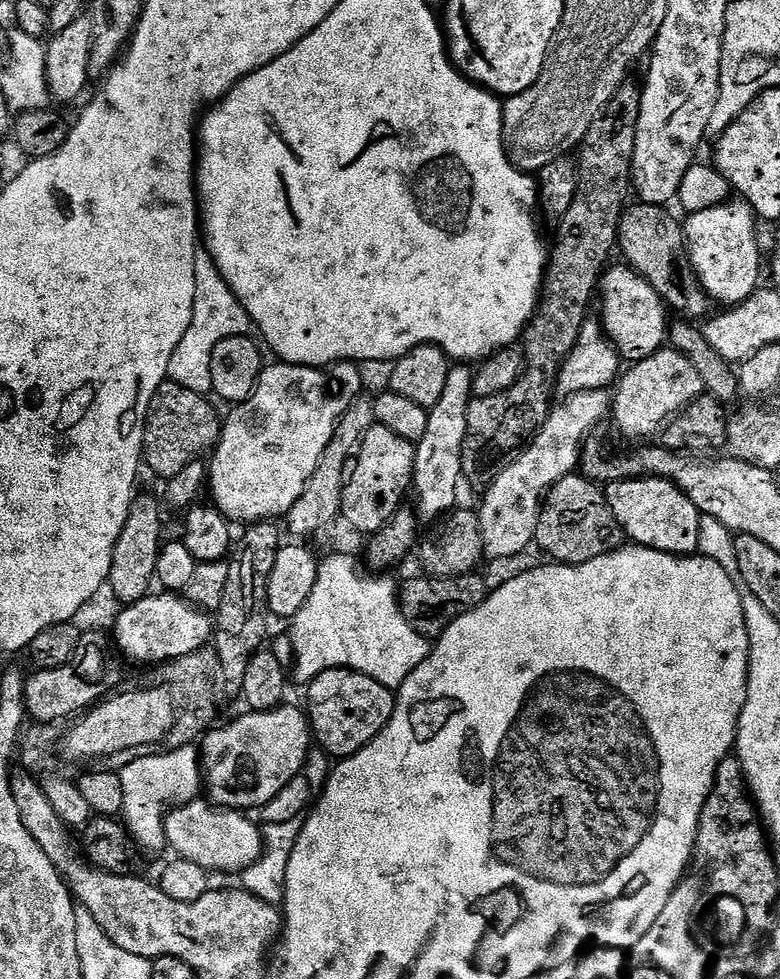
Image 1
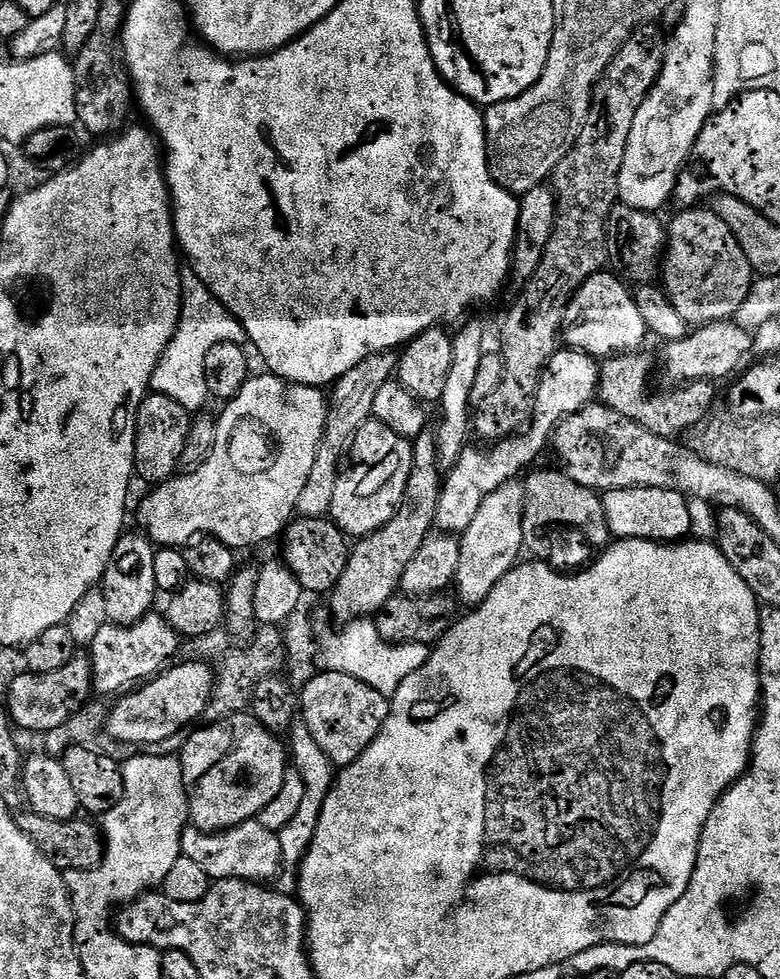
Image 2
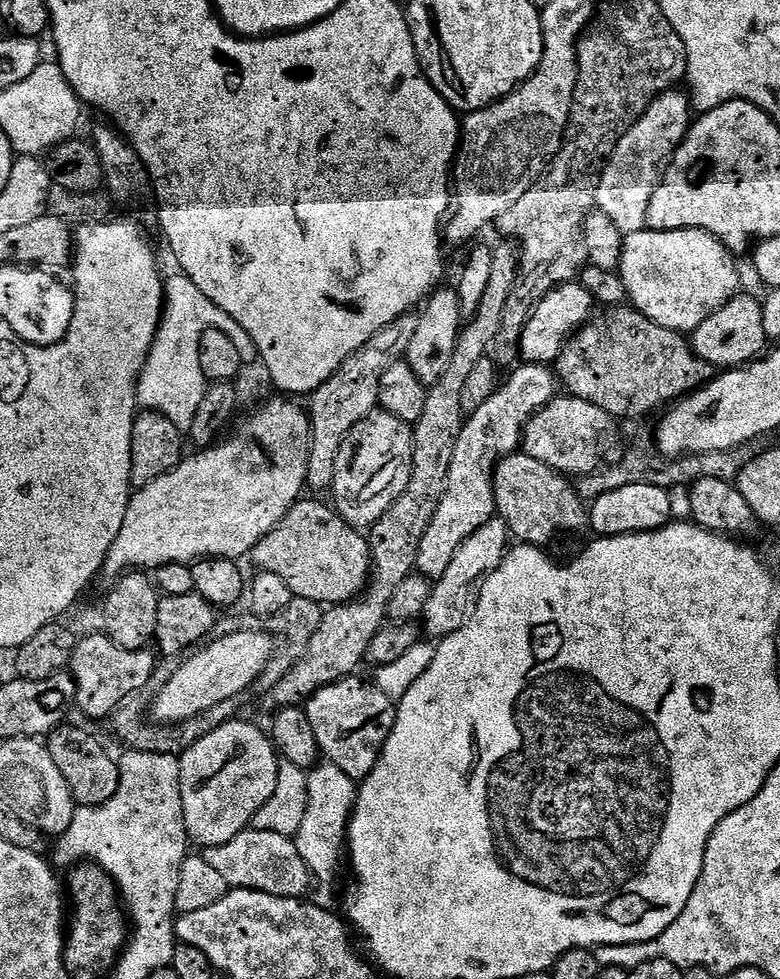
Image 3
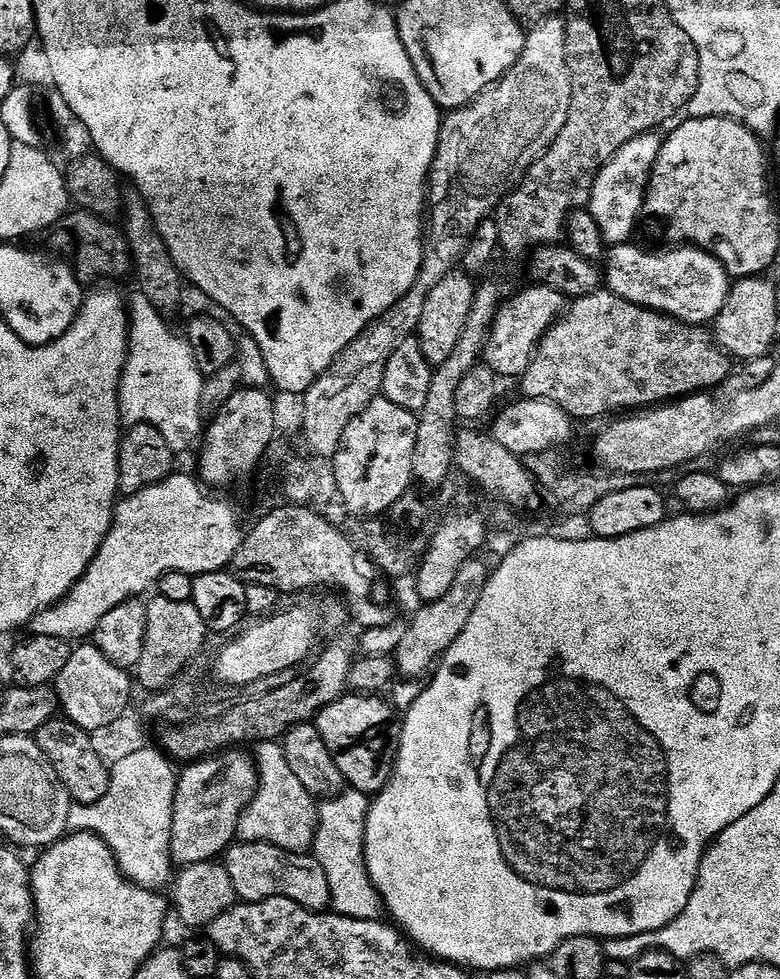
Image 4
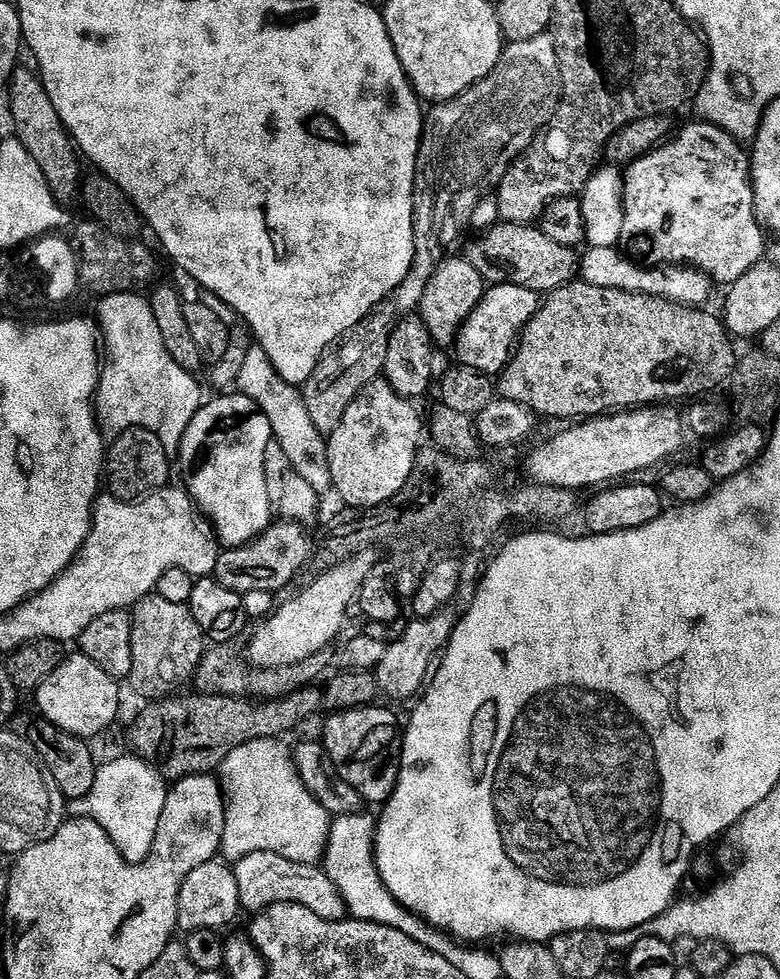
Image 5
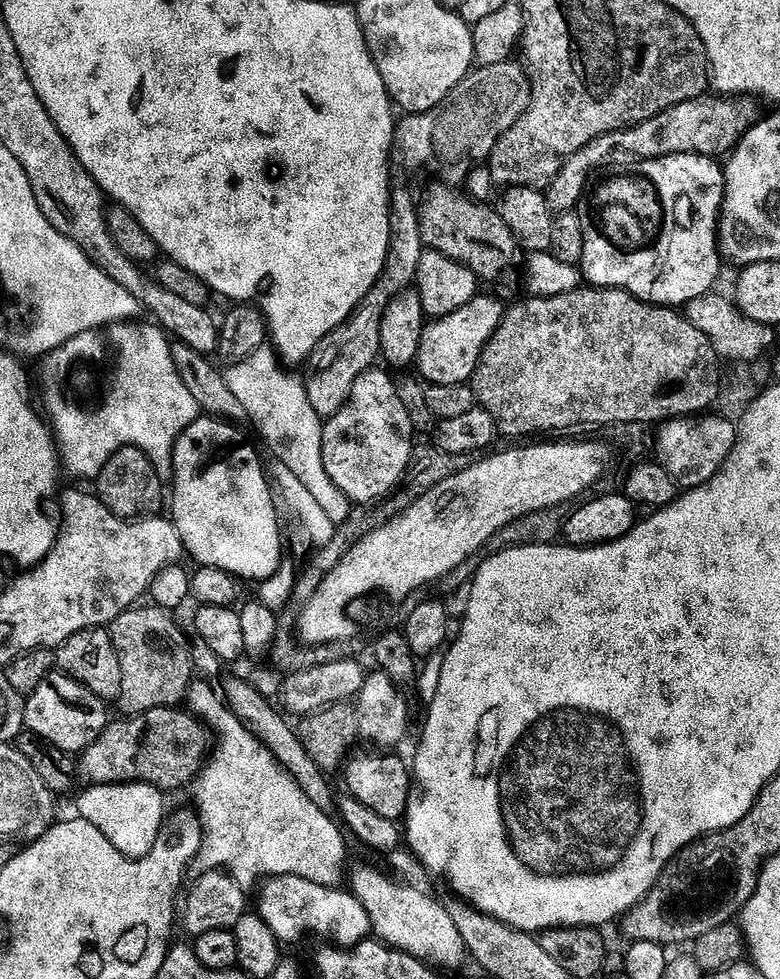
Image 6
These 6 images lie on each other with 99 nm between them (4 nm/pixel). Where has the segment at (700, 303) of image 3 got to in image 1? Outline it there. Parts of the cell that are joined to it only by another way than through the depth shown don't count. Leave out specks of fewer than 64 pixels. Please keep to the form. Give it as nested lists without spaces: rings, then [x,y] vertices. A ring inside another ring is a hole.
[[[732,198],[725,203],[715,205],[712,209],[691,213],[687,219],[683,221],[686,260],[691,264],[692,271],[696,273],[698,283],[713,301],[721,300],[724,306],[741,304],[762,284],[760,281],[760,244],[756,241],[758,217],[754,209],[744,199]]]

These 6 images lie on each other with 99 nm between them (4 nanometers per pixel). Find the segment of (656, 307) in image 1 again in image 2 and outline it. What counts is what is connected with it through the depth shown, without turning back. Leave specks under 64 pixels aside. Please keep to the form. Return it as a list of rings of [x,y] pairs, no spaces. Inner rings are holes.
[[[608,270],[595,272],[581,288],[572,295],[562,313],[562,340],[569,349],[583,350],[593,358],[607,358],[626,352],[639,351],[644,339],[650,336],[646,322],[642,322],[642,314],[632,301],[632,292],[626,288],[625,281],[619,275]]]

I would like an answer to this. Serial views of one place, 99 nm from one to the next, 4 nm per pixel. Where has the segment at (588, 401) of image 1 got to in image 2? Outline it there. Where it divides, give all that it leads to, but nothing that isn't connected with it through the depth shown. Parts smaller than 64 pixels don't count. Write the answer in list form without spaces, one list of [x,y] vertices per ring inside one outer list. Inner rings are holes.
[[[516,482],[503,484],[484,499],[482,506],[478,506],[478,514],[474,514],[474,522],[470,522],[468,529],[459,537],[460,553],[454,581],[454,596],[463,607],[465,604],[465,609],[479,608],[498,581],[511,572],[521,559],[520,552],[525,551],[523,513],[523,487]]]

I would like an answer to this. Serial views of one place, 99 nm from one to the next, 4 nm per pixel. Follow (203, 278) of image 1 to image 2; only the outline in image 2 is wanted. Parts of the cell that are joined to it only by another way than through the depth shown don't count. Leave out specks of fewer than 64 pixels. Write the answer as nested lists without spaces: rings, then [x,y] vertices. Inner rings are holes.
[[[190,266],[181,271],[180,294],[180,324],[154,370],[151,391],[174,398],[186,406],[188,412],[196,414],[210,400],[206,386],[206,354],[210,354],[210,350],[222,342],[244,346],[249,343],[249,339],[242,322],[236,320],[236,315],[208,289],[206,282],[202,282],[202,278],[198,278]]]

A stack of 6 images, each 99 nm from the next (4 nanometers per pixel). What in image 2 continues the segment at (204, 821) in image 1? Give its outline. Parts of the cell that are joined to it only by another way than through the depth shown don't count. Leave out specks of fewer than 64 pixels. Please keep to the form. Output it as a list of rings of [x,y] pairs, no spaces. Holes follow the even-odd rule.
[[[257,819],[215,833],[200,832],[188,826],[185,827],[180,843],[181,855],[193,859],[213,881],[247,880],[249,883],[266,884],[270,879],[277,879],[283,869],[278,835],[266,830]]]

